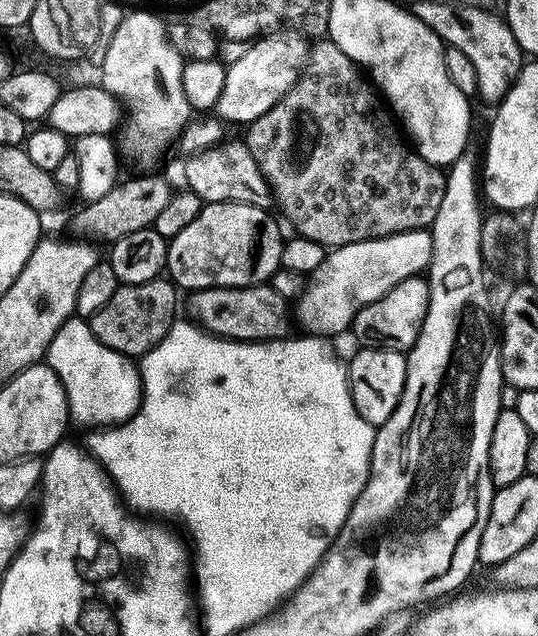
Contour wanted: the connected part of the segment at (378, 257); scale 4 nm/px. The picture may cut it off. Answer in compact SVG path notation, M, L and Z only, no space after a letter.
M416 228L410 232L392 232L389 236L384 236L378 240L364 240L363 242L351 242L347 246L339 246L332 249L326 255L325 261L311 274L306 291L309 296L301 296L296 301L295 314L301 320L305 317L305 308L313 308L313 296L317 296L317 304L321 304L321 320L325 320L325 328L321 328L322 338L332 338L340 331L352 329L353 316L363 310L371 302L383 298L387 290L399 286L412 276L420 276L428 269L433 260L433 237L428 231Z

